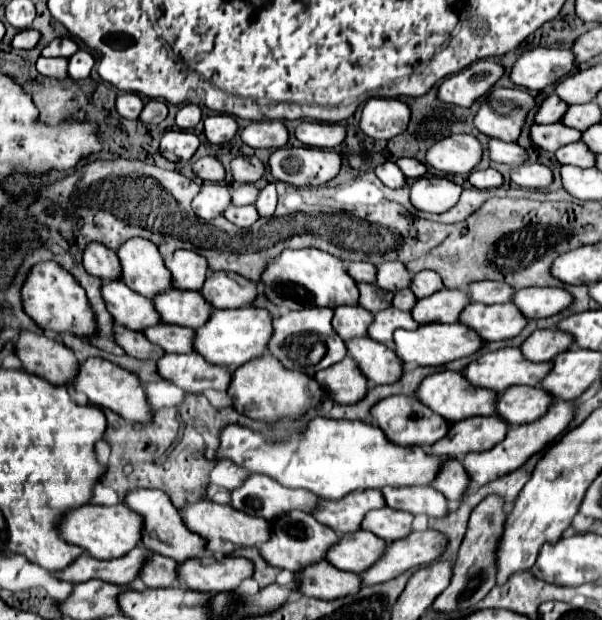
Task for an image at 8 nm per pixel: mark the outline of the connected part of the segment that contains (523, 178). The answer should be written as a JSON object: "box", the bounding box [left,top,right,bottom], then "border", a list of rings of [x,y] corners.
{"box":[511,163,553,189],"border":[[[523,163],[511,169],[511,181],[527,189],[547,189],[553,183],[553,171],[539,163]]]}

